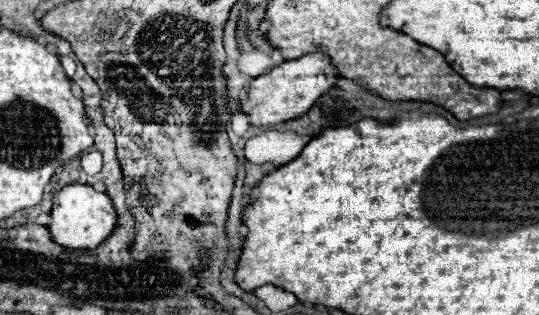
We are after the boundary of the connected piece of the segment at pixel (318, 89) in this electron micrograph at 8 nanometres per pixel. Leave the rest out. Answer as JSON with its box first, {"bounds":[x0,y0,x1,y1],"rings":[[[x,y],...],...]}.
{"bounds":[240,53,338,127],"rings":[[[308,53],[300,59],[284,61],[278,67],[270,69],[268,73],[256,77],[246,93],[246,101],[240,103],[240,111],[250,117],[250,123],[260,127],[270,127],[276,123],[284,123],[288,119],[296,119],[304,115],[314,101],[324,95],[328,89],[334,87],[338,81],[336,69],[332,67],[330,59],[324,53]]]}

